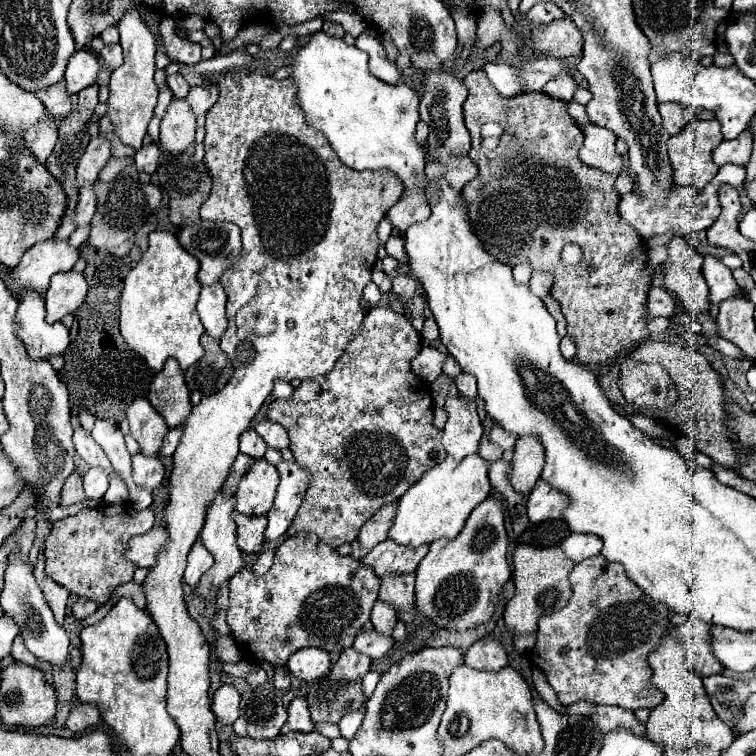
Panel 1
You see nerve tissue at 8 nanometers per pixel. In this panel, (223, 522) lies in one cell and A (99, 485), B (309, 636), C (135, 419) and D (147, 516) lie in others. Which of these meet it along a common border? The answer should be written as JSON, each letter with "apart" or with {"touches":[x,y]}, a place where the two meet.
{"A":"apart","B":{"touches":[237,571]},"C":"apart","D":"apart"}

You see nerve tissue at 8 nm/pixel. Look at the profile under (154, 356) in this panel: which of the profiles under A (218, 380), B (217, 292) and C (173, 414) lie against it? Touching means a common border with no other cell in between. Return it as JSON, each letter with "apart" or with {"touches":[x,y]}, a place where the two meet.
{"A":{"touches":[203,352]},"B":{"touches":[198,312]},"C":{"touches":[176,361]}}

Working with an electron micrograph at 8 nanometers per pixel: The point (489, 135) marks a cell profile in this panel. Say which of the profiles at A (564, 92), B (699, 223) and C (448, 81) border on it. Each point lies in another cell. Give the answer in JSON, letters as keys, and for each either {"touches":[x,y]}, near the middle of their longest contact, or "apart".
{"A":{"touches":[553,97]},"B":{"touches":[627,222]},"C":{"touches":[463,116]}}

